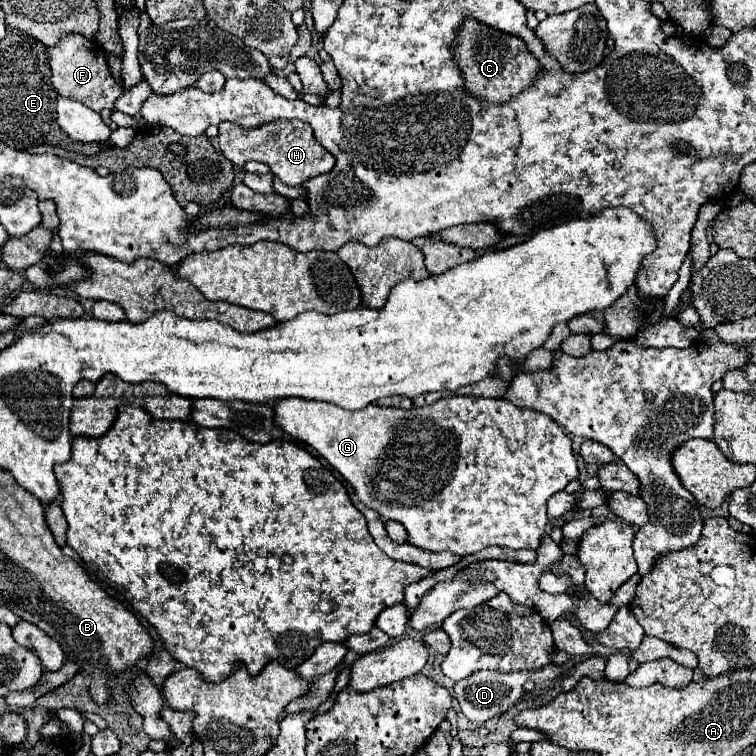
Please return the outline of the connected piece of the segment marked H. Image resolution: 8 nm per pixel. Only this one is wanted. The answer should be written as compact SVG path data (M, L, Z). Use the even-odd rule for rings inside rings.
M277 119L253 129L223 121L219 125L219 149L231 163L239 167L243 167L251 159L269 165L273 175L277 175L285 185L301 185L307 179L329 173L335 165L335 157L323 145L317 143L311 133L311 127L299 119Z

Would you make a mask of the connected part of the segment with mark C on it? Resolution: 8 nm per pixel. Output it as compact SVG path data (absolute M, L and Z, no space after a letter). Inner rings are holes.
M465 21L465 25L459 31L459 39L455 43L453 53L455 61L463 71L465 87L469 89L469 93L493 103L517 97L519 91L523 91L537 79L539 61L527 51L521 39L501 33L497 29L489 29L487 25L477 21Z

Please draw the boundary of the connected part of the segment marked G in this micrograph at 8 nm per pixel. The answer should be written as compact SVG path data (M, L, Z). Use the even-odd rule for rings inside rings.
M451 395L451 397L443 397L443 399L435 401L433 405L413 407L409 411L393 409L393 407L379 407L379 405L367 405L365 409L359 409L359 411L345 411L333 403L301 401L301 399L277 401L273 407L275 407L277 425L285 433L289 433L291 437L313 447L323 459L327 459L343 475L345 481L351 483L351 487L355 489L361 503L375 509L387 521L401 523L407 529L407 535L409 535L407 541L425 551L451 551L451 553L457 553L463 557L463 555L477 553L491 545L499 545L499 547L507 547L507 549L537 549L537 545L541 545L541 537L543 537L545 525L549 521L547 519L547 499L551 495L563 491L567 487L567 483L577 479L577 475L579 475L577 461L571 451L571 437L551 417L545 417L539 411L519 409L513 403L509 403L507 399Z

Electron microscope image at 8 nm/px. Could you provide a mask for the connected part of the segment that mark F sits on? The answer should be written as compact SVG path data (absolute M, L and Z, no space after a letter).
M75 33L63 35L57 45L47 47L47 57L51 67L51 83L61 97L77 99L99 113L101 109L113 109L117 97L123 93L123 87L115 81L109 71L105 49L101 49L101 45L91 39L85 39Z

